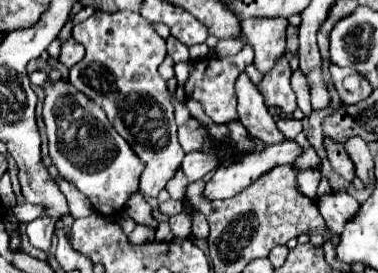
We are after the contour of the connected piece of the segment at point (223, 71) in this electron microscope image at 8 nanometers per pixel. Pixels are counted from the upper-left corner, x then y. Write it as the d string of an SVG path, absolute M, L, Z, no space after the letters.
M245 44L237 56L227 56L227 58L205 58L191 62L191 76L185 82L185 94L187 98L199 100L205 108L205 114L213 118L217 124L229 124L239 120L237 116L237 96L235 96L235 82L239 74L253 64L254 51L249 44Z

